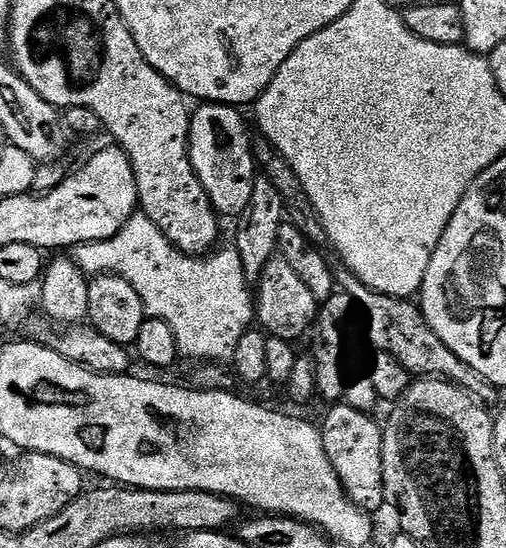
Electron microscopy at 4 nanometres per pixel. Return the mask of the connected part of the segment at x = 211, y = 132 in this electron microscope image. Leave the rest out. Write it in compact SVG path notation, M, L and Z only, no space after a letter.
M203 104L191 116L191 135L187 141L191 163L201 188L209 196L215 213L224 219L234 219L245 212L249 196L257 181L257 163L252 153L253 138L247 135L247 126L238 109L222 104Z

